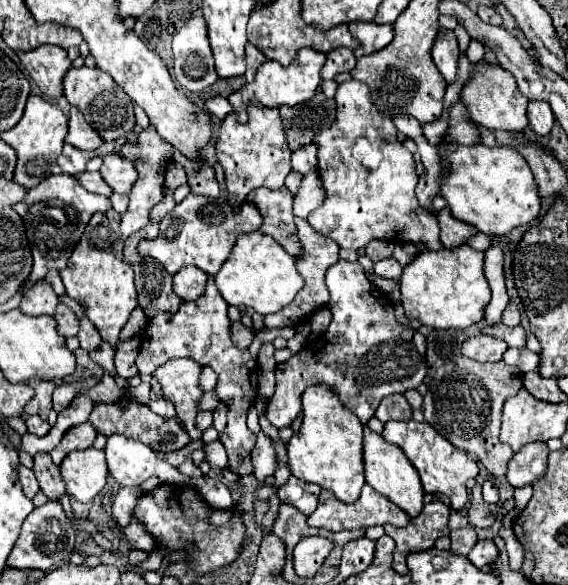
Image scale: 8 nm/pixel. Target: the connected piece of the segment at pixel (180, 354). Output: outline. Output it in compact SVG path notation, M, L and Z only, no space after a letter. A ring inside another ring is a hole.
M209 276L205 294L199 296L199 300L181 302L177 312L173 314L161 312L149 320L137 356L137 368L141 374L153 374L157 366L165 364L171 358L191 358L197 360L199 364L211 366L219 374L219 382L215 390L219 398L229 406L227 432L221 434L221 442L229 454L229 466L239 476L247 476L253 474L253 464L249 454L255 444L255 434L247 428L247 410L257 400L257 364L247 350L239 350L233 346L229 338L231 320L227 316L227 308L229 304L225 304L223 296L217 292L213 276Z

